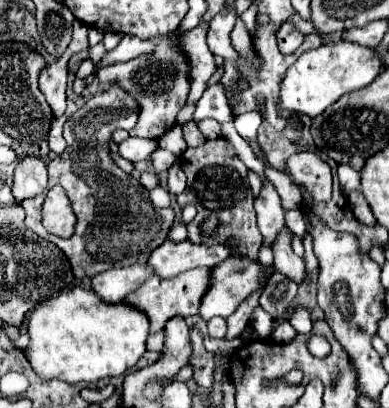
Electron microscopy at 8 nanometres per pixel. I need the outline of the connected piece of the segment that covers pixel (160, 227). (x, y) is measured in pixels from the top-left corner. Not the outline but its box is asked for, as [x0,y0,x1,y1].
[21,85,175,279]

